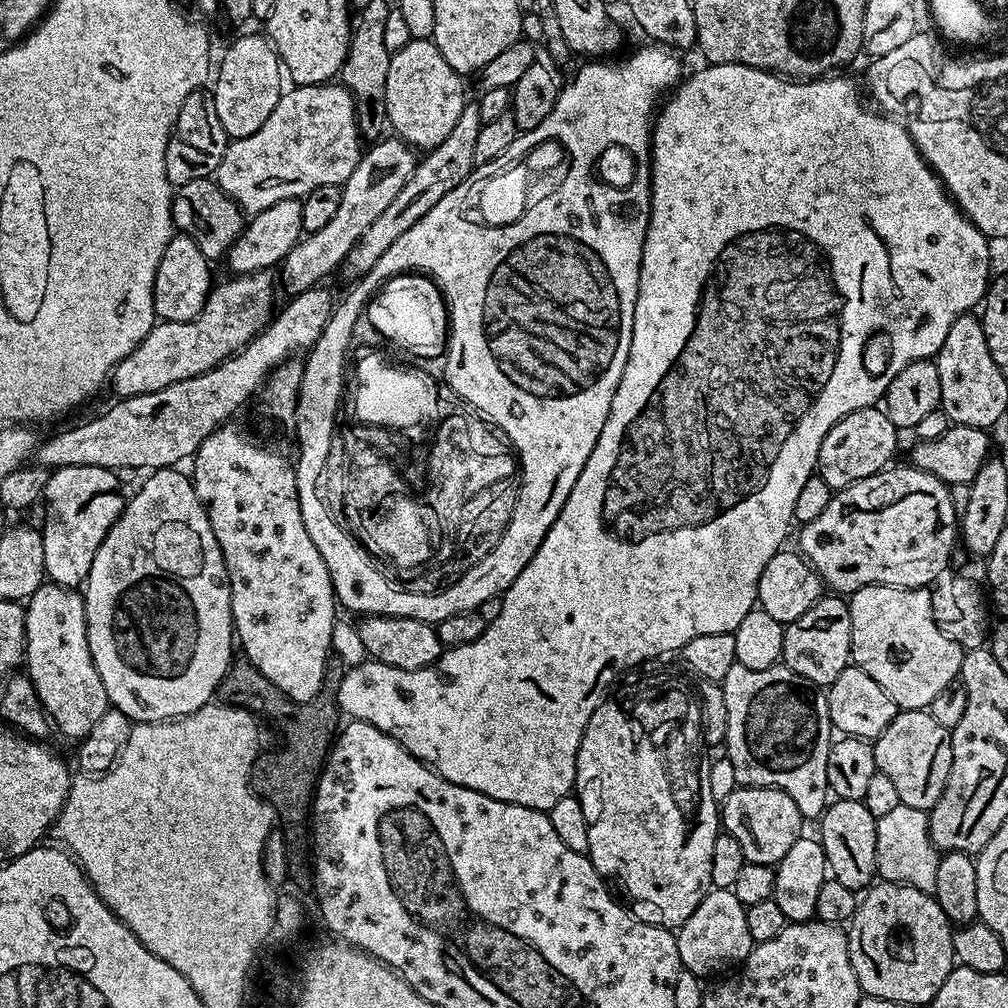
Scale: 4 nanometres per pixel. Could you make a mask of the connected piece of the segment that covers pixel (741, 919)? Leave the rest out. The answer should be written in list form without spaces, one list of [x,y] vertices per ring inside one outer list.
[[[717,888],[709,891],[702,898],[698,910],[694,910],[694,914],[690,914],[690,918],[686,918],[686,922],[675,933],[681,965],[699,978],[712,976],[715,972],[727,973],[743,965],[754,947],[750,929],[746,926],[745,907],[729,889]]]

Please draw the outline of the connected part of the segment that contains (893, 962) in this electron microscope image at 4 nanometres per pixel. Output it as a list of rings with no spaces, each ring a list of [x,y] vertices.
[[[876,882],[863,893],[856,912],[847,925],[848,949],[854,974],[860,983],[861,993],[874,1000],[889,1000],[902,1006],[908,1004],[931,1005],[932,999],[942,990],[942,982],[951,974],[957,963],[952,941],[954,925],[942,914],[935,895],[923,892],[906,883]]]

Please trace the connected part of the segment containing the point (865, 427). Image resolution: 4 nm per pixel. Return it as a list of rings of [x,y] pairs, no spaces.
[[[873,406],[854,410],[846,414],[822,438],[822,446],[818,450],[816,472],[833,490],[844,488],[862,478],[870,478],[883,472],[893,463],[896,456],[896,436],[898,429],[890,422],[888,413],[883,407]]]

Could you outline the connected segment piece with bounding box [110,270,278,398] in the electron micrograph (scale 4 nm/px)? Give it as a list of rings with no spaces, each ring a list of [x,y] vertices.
[[[265,270],[262,272],[250,272],[247,274],[237,275],[235,278],[232,278],[236,280],[228,280],[225,284],[217,283],[215,287],[213,287],[212,291],[209,292],[206,302],[204,303],[204,308],[196,315],[196,317],[193,318],[193,320],[187,320],[186,322],[170,322],[169,320],[165,320],[163,322],[153,324],[152,329],[146,334],[146,338],[142,338],[142,342],[138,342],[138,346],[135,350],[126,358],[122,358],[122,362],[118,362],[115,368],[112,369],[110,373],[110,388],[112,384],[113,390],[117,392],[115,395],[123,398],[125,396],[137,396],[138,394],[150,394],[154,390],[162,390],[174,382],[182,382],[186,378],[194,378],[198,374],[202,374],[206,370],[210,370],[214,366],[218,366],[221,362],[227,360],[228,357],[235,356],[245,344],[250,343],[250,341],[252,341],[258,333],[267,328],[268,321],[271,320],[274,315],[274,307],[272,308],[272,303],[276,300],[276,288],[278,292],[278,284],[274,279],[274,276],[274,281],[272,281],[272,276],[273,273],[271,271]]]

